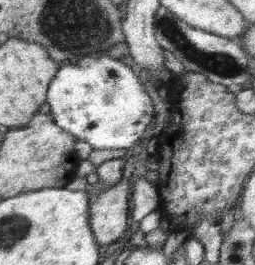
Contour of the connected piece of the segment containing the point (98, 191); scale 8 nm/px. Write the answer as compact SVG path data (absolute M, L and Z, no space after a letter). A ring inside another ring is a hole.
M86 178L72 179L68 188L73 191L89 189L94 194L91 205L91 228L101 245L110 243L127 231L127 209L129 209L130 183L122 180L115 185L92 187Z

